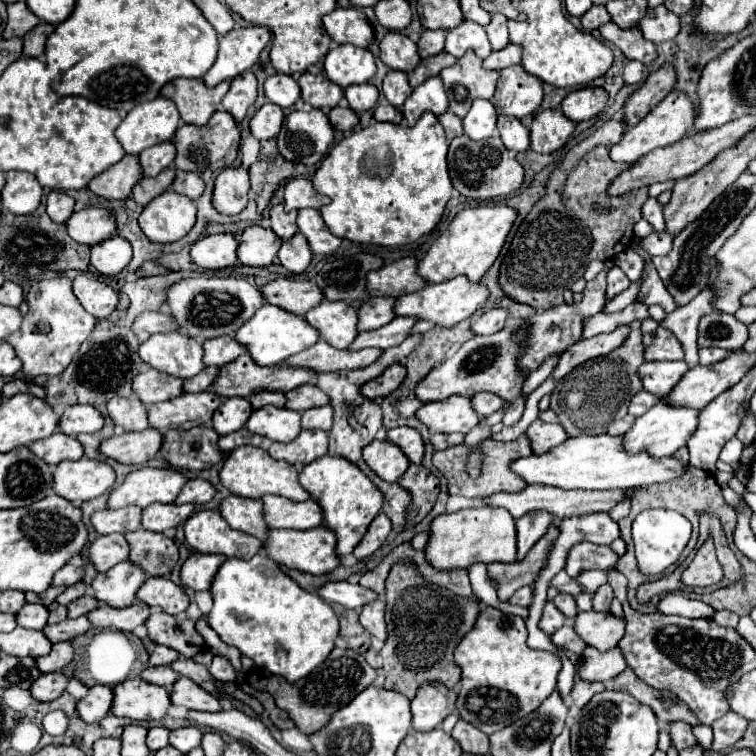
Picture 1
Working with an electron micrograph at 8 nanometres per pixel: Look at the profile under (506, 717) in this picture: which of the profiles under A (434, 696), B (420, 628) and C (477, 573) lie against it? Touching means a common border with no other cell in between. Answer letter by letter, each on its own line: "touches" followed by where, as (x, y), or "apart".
A: touches (455, 700)
B: touches (457, 645)
C: touches (493, 606)

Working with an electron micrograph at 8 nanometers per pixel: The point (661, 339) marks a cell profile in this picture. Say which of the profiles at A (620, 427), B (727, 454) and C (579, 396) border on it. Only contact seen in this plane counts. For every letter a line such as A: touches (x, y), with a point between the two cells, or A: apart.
A: apart
B: apart
C: touches (643, 347)

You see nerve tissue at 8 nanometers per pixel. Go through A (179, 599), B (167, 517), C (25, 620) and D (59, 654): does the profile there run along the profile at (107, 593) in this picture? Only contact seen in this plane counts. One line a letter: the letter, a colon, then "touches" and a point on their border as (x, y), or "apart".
A: touches (139, 587)
B: apart
C: apart
D: apart

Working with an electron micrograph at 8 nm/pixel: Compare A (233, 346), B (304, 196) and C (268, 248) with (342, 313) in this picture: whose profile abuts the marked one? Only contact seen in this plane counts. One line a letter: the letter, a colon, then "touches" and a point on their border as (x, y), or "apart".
A: apart
B: apart
C: apart

